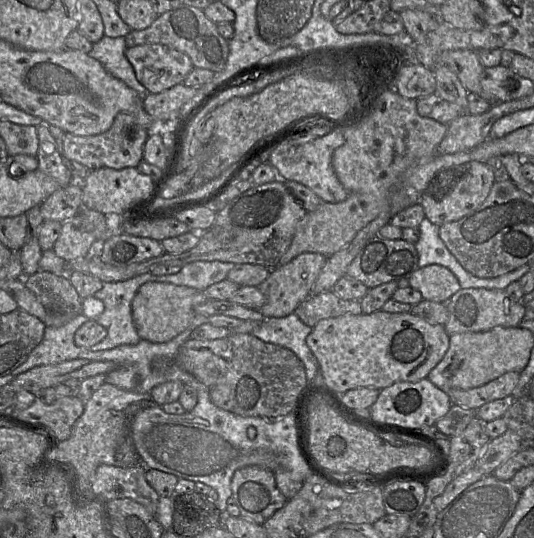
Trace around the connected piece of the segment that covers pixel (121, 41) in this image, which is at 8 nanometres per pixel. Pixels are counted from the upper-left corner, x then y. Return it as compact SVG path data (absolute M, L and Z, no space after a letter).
M103 36L93 44L88 55L98 60L115 78L123 81L144 99L149 91L136 79L132 65L125 56L127 48L125 37Z

